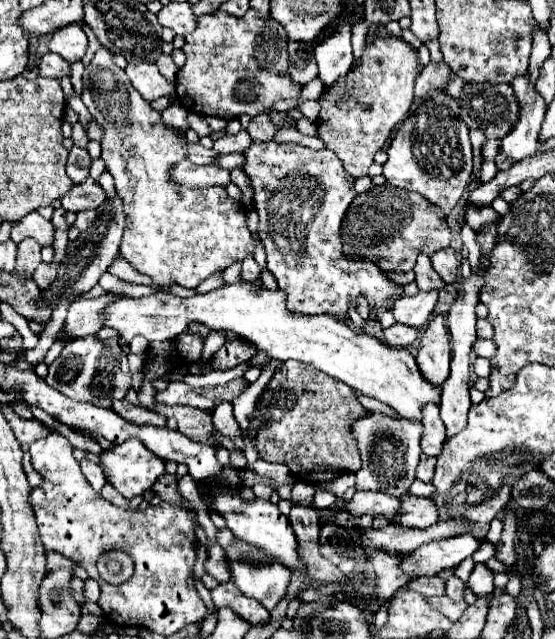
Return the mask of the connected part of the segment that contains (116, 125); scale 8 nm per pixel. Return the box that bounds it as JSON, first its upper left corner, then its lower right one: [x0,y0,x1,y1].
[83,47,255,291]

